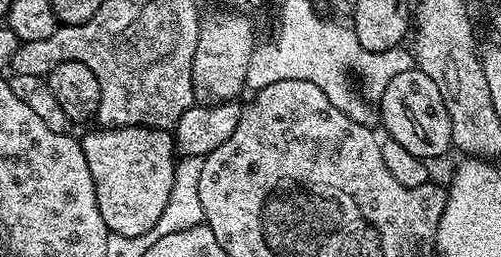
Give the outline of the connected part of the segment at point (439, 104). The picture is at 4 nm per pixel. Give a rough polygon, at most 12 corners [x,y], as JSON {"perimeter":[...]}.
{"perimeter":[[413,69],[378,100],[387,138],[433,161],[453,150],[438,85]]}

